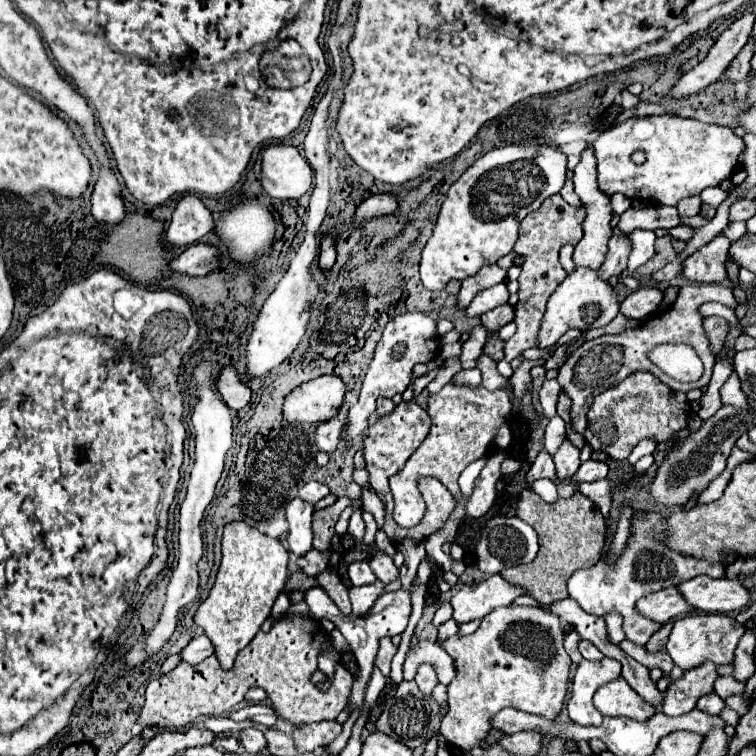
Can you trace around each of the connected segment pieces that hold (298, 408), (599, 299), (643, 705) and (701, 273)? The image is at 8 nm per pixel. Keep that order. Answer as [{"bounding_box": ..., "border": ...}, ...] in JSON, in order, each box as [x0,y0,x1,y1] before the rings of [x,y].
[{"bounding_box":[283,376,345,422],"border":[[[319,376],[295,388],[283,406],[283,414],[291,422],[325,422],[337,416],[345,398],[345,384],[339,376]]]},{"bounding_box":[537,268,619,350],"border":[[[575,268],[575,272],[569,274],[549,298],[545,316],[541,320],[541,334],[537,338],[537,348],[545,350],[553,346],[571,328],[581,328],[581,330],[601,328],[609,324],[617,314],[619,314],[619,302],[615,298],[615,290],[605,280],[601,280],[595,270]]]},{"bounding_box":[593,678,657,720],"border":[[[623,678],[601,686],[593,696],[593,704],[603,716],[627,716],[635,720],[647,720],[657,710],[631,690]]]},{"bounding_box":[683,234,731,282],"border":[[[723,234],[715,236],[683,262],[683,276],[691,282],[723,282],[727,278],[725,260],[729,246],[731,242]]]}]

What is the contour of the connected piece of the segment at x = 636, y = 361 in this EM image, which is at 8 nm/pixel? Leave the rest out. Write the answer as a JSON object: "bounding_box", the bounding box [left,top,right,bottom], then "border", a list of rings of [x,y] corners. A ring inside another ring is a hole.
{"bounding_box":[559,284,737,434],"border":[[[687,284],[681,288],[679,296],[677,296],[677,302],[667,310],[663,312],[661,316],[655,316],[655,318],[649,318],[645,320],[643,324],[631,328],[631,330],[625,330],[621,334],[609,334],[609,336],[599,336],[595,340],[589,340],[585,342],[577,352],[571,354],[571,358],[561,366],[559,370],[559,384],[561,388],[567,392],[567,396],[571,398],[571,426],[577,434],[583,434],[585,432],[585,426],[587,426],[587,410],[589,410],[589,404],[593,402],[593,398],[601,392],[605,392],[607,388],[613,388],[617,386],[621,380],[625,380],[629,374],[633,372],[651,372],[653,376],[657,376],[663,384],[667,384],[669,388],[673,390],[681,390],[681,392],[689,392],[693,388],[703,388],[709,384],[709,378],[711,378],[711,372],[713,372],[713,364],[715,364],[715,354],[709,350],[709,340],[705,336],[705,330],[703,330],[703,316],[699,312],[699,306],[705,304],[705,302],[721,302],[729,308],[735,308],[737,302],[733,298],[733,292],[731,288],[727,286],[721,286],[721,284]],[[663,342],[685,342],[689,346],[695,348],[697,356],[701,358],[703,366],[705,366],[705,372],[703,376],[697,380],[697,382],[691,382],[691,384],[683,384],[683,382],[677,382],[669,376],[665,376],[655,364],[651,364],[647,360],[647,352],[657,346],[657,344],[663,344]]]}

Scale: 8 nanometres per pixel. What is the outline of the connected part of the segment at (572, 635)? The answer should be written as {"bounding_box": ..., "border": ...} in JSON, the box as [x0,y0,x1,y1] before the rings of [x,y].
{"bounding_box":[565,630,583,664],"border":[[[575,630],[567,632],[567,634],[565,634],[565,650],[567,650],[567,654],[571,656],[571,660],[573,660],[575,664],[579,664],[579,662],[583,660],[583,656],[581,656],[579,650],[577,650],[577,644],[579,644],[579,634],[577,634]]]}

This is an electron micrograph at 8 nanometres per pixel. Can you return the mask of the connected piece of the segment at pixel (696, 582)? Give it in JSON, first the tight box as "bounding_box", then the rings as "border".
{"bounding_box":[679,576,749,612],"border":[[[695,576],[679,584],[681,594],[685,600],[703,612],[733,612],[741,610],[749,602],[749,590],[741,586],[739,580],[729,578],[709,578],[709,576]]]}

